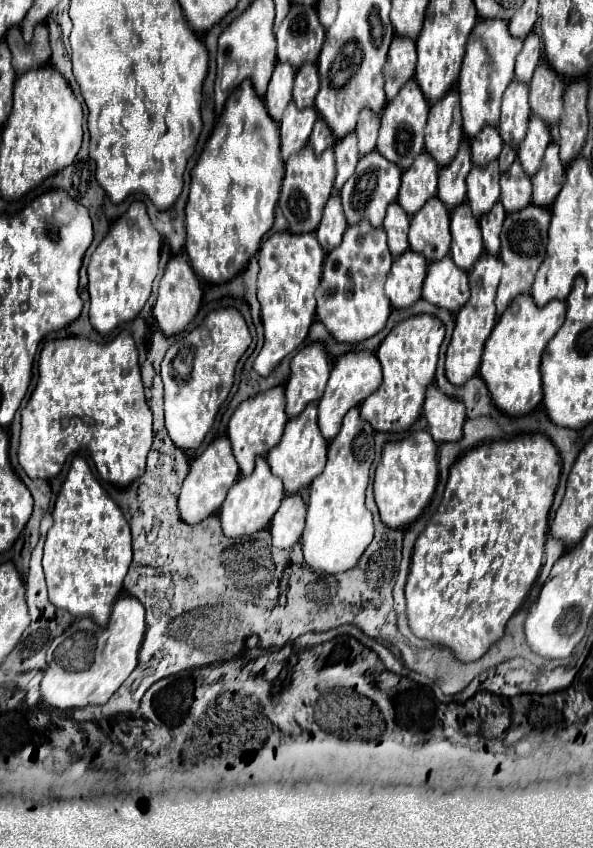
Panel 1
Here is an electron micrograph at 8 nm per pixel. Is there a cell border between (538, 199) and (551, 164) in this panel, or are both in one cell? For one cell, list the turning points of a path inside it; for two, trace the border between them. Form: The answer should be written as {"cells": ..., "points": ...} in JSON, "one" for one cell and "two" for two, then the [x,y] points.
{"cells":"one","points":[[540,196],[549,183]]}

